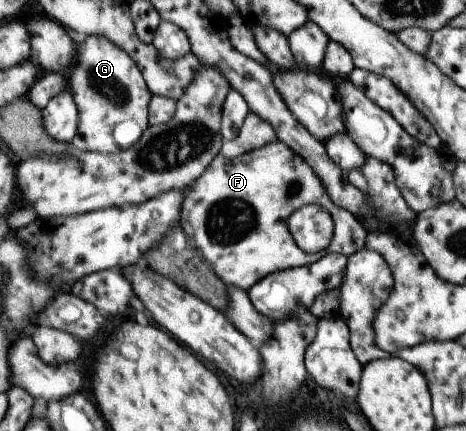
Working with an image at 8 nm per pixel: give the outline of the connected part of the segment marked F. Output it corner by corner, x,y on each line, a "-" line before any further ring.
279,140
234,158
224,158
219,154
215,156
202,175
184,189
178,225
184,237
193,244
195,251
198,251
202,262
222,283
247,292
252,285
273,272
308,266
323,257
323,253
303,253
287,231
286,219
296,209
309,204
322,207
331,216
333,233
326,252
348,257
365,246
367,232
360,221
346,209
337,207
329,199
311,166

